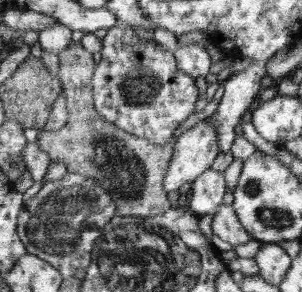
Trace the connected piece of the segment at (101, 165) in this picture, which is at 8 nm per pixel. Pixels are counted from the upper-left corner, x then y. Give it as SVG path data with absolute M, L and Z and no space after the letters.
M80 41L72 42L58 54L58 78L63 83L67 100L68 118L58 132L40 130L37 145L47 153L50 162L63 162L69 173L79 173L95 179L112 196L116 214L126 217L151 217L166 213L173 206L163 189L173 147L172 139L162 146L137 138L110 122L105 122L95 110L92 76L95 70L93 54Z

